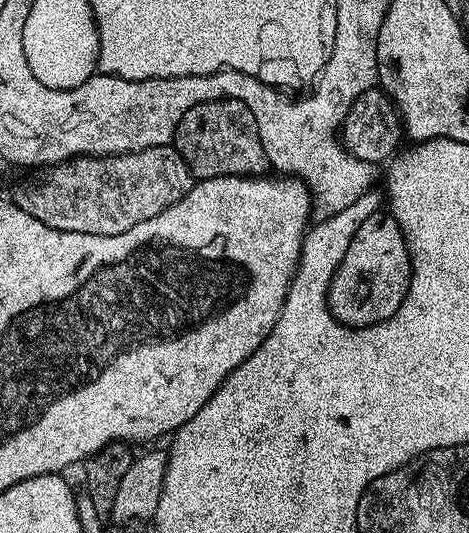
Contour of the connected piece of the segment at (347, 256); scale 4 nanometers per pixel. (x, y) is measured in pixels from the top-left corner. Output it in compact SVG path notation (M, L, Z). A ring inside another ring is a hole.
M383 211L383 213L375 213L372 215L372 217L365 218L364 221L360 223L359 230L357 230L356 233L352 235L351 242L346 242L345 248L343 250L343 256L338 262L337 268L334 270L334 272L332 272L331 285L327 288L327 308L329 312L331 312L331 314L333 314L340 323L342 323L342 325L347 325L350 327L350 329L364 329L370 325L376 325L382 321L387 321L395 314L395 312L398 311L398 309L401 307L401 303L405 299L407 288L409 287L410 282L411 256L407 250L407 244L403 238L401 227L397 222L395 222L395 219L391 216L390 212Z

